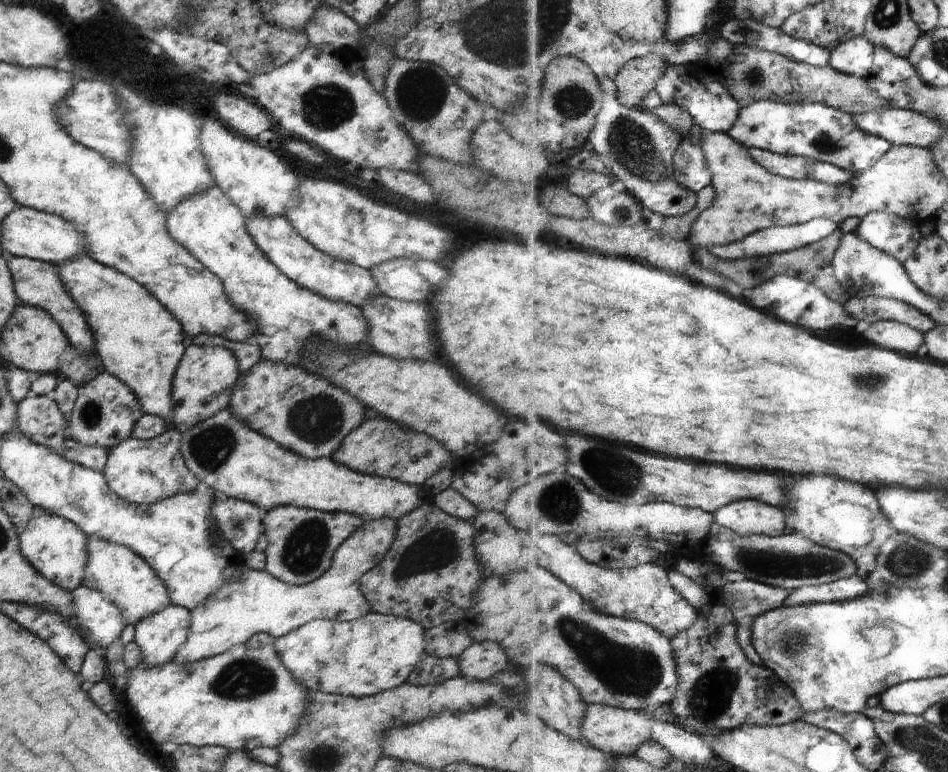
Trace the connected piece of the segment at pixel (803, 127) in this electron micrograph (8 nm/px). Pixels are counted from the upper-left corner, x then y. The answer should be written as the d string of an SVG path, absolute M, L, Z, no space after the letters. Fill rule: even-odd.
M758 101L743 107L736 126L729 133L749 148L832 163L853 174L870 170L894 147L889 140L860 128L850 113L822 103Z

